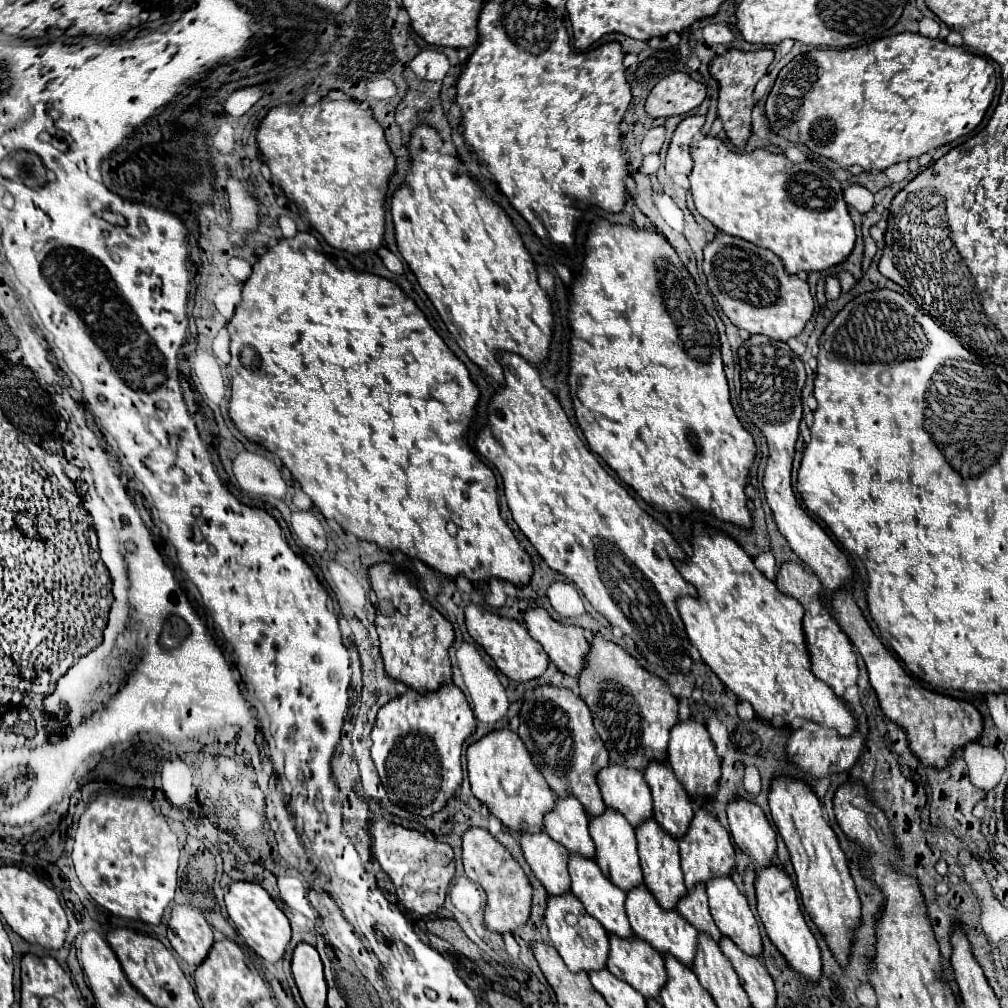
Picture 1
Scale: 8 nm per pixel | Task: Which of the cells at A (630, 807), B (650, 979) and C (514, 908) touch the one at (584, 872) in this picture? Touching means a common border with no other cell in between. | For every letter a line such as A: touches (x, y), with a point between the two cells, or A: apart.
A: apart
B: touches (621, 938)
C: apart

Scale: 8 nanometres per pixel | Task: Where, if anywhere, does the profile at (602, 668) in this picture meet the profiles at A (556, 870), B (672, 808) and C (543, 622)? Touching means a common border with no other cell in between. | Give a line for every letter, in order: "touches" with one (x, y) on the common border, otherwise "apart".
A: apart
B: touches (653, 761)
C: touches (585, 659)

